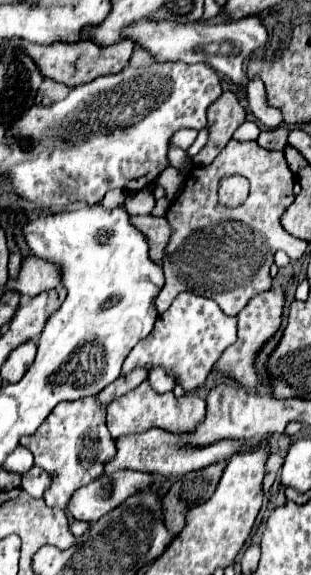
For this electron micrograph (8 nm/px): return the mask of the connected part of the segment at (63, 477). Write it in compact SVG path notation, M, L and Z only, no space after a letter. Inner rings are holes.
M94 396L80 398L76 402L60 402L44 420L44 426L36 430L36 434L20 438L20 444L34 454L34 464L52 478L50 488L44 492L46 506L66 510L72 492L96 480L104 472L104 462L114 458L116 446L108 432L104 410L106 408Z

